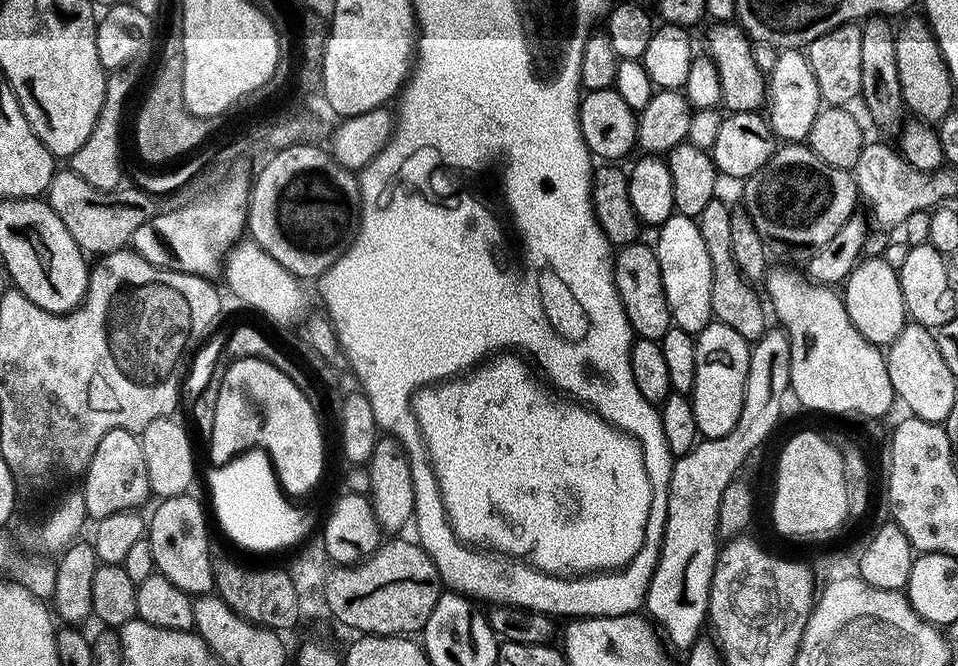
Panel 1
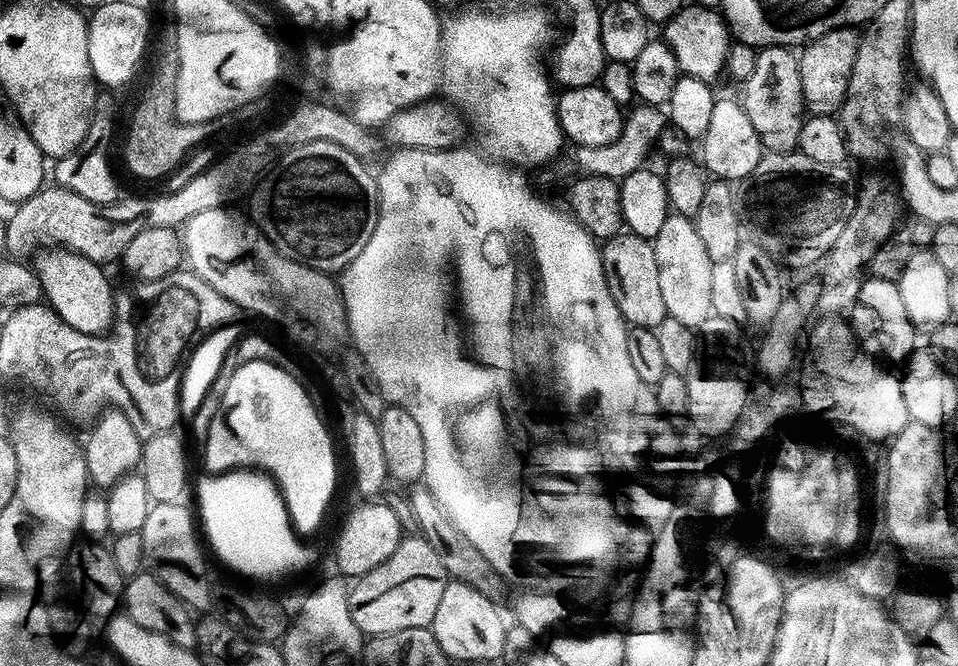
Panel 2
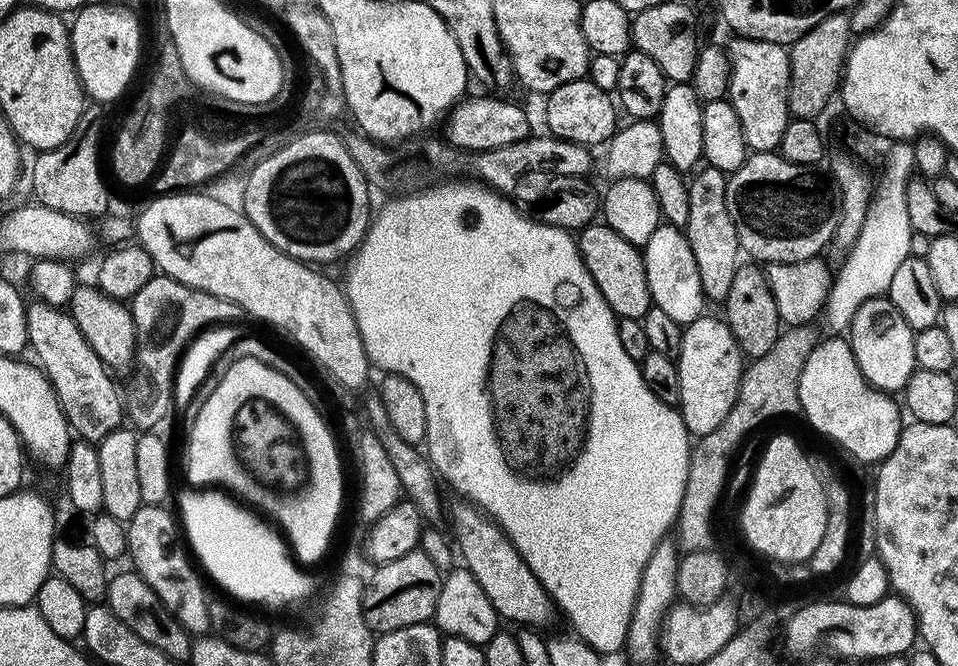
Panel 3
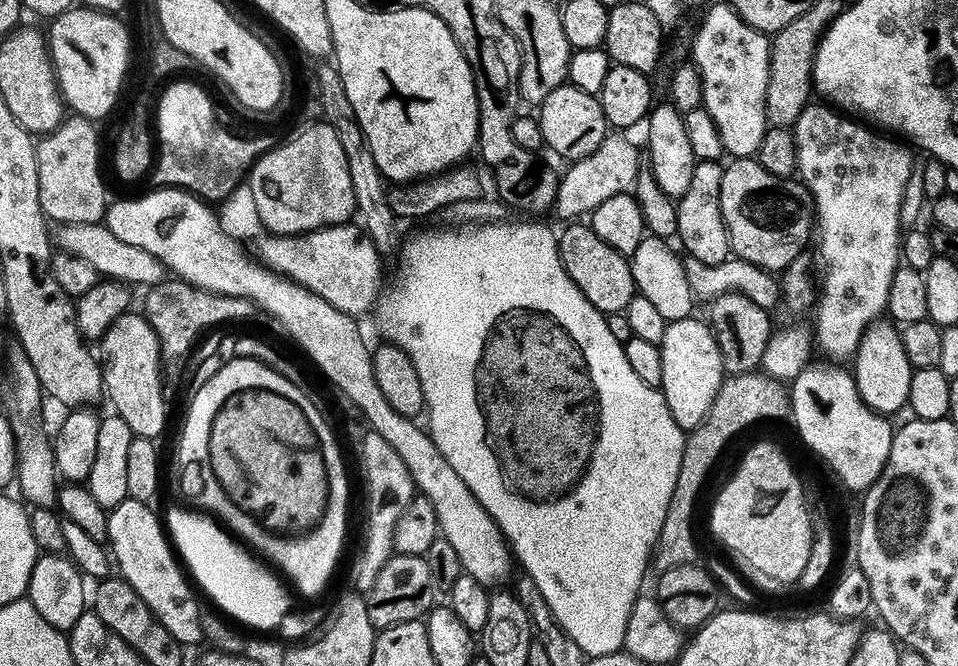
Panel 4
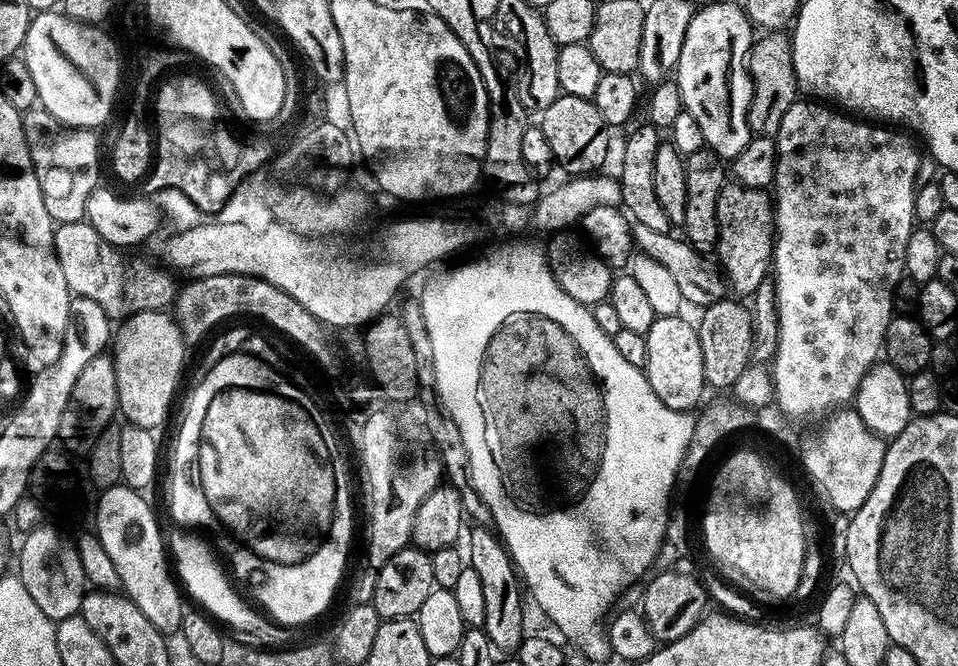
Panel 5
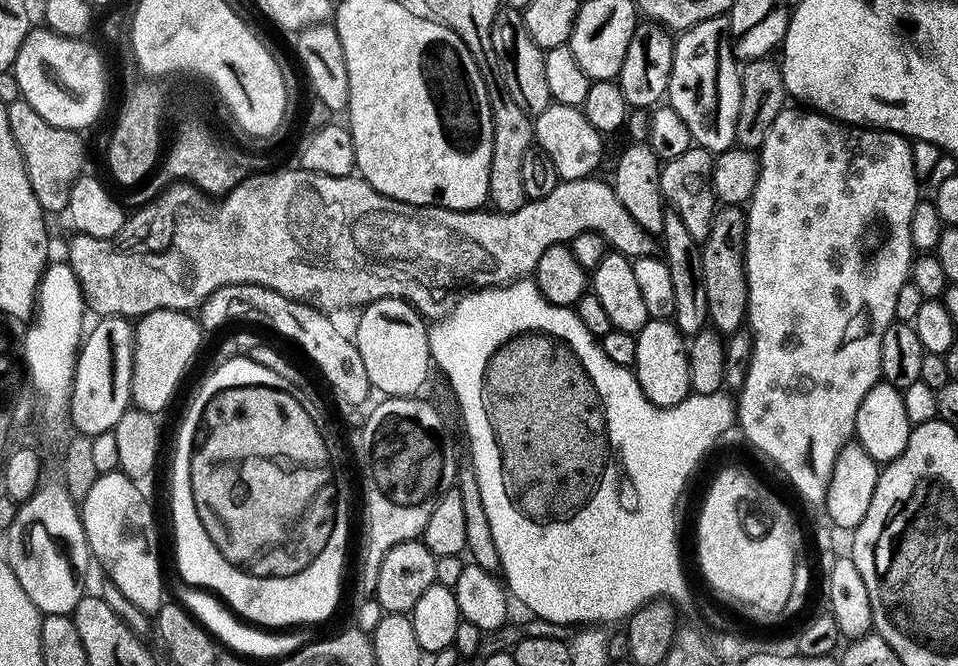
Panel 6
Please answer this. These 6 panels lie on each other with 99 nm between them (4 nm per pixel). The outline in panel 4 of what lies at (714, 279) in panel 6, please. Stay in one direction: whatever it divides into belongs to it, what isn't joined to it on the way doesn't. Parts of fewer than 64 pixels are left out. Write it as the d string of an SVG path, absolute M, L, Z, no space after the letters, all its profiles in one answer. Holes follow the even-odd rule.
M754 158L729 159L724 164L724 173L722 174L722 218L726 222L726 230L730 238L731 255L752 263L769 274L779 273L802 254L794 254L794 250L778 250L778 248L782 248L780 244L784 242L782 234L770 232L770 230L760 232L762 228L758 228L756 224L748 222L748 218L742 214L742 200L750 192L754 192L758 188L764 188L764 186L770 186L774 182L778 184L784 179L785 177L783 176L770 174L770 170L763 168Z

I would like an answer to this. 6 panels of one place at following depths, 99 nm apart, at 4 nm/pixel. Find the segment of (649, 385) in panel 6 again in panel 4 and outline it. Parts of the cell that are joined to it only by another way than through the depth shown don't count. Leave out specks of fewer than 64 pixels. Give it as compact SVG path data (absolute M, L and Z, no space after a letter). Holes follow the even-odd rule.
M689 314L680 320L669 320L666 334L659 345L662 354L660 388L664 394L664 404L681 430L691 430L704 421L720 385L726 379L723 354L715 334L704 320L695 320L694 317Z

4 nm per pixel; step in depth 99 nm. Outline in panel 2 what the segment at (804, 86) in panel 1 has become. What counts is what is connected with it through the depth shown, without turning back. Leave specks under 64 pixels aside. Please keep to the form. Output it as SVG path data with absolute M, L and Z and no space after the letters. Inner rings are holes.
M764 46L759 49L756 61L752 64L752 73L744 84L742 103L746 114L750 114L750 122L754 122L754 130L758 130L758 138L764 143L769 153L779 154L793 151L800 139L800 125L806 119L800 62L797 53L788 46Z

